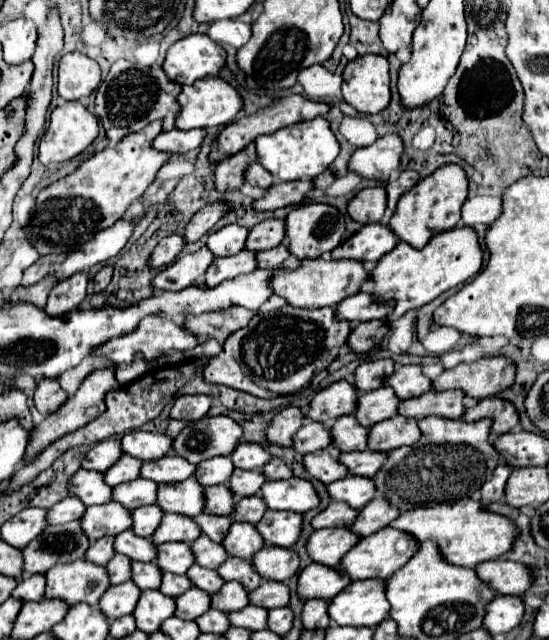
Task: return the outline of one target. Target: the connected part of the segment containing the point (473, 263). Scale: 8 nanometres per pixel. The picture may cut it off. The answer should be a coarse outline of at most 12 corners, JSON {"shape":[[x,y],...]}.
{"shape":[[472,228],[406,242],[370,272],[372,296],[394,300],[386,322],[476,276]]}

